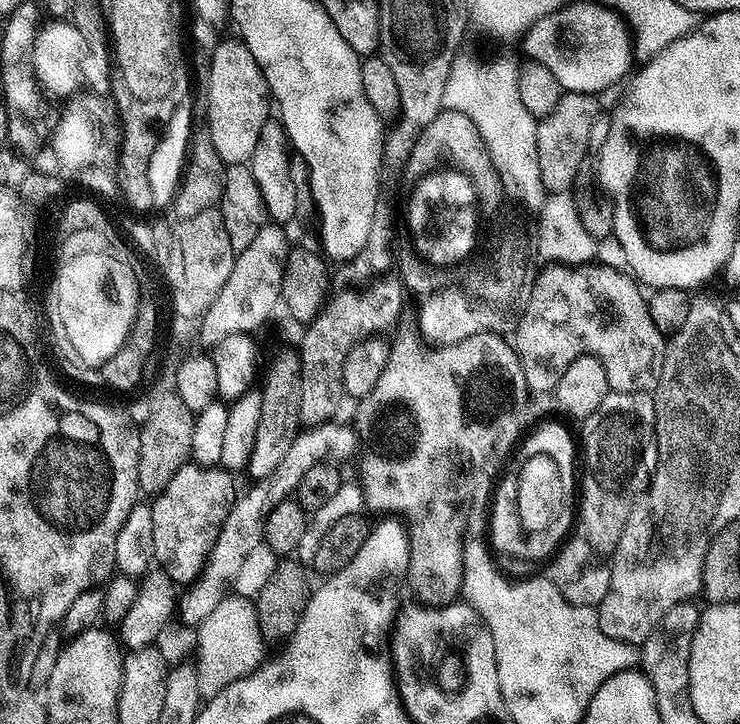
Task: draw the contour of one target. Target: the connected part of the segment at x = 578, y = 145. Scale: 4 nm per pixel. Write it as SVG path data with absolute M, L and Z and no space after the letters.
M564 92L558 98L558 106L550 110L550 114L539 117L535 125L536 130L536 157L538 170L542 176L542 186L545 193L567 192L576 183L576 176L585 167L584 154L589 153L590 128L601 115L600 108L596 105L597 97L590 92Z

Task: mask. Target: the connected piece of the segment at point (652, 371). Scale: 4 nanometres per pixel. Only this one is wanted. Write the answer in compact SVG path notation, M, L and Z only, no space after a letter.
M593 262L590 264L581 264L579 266L548 266L544 273L537 275L532 285L531 297L524 308L523 314L517 319L514 331L515 338L512 338L513 345L522 362L523 373L526 374L526 382L529 391L548 393L555 389L558 378L565 373L571 362L578 357L590 356L596 357L602 362L602 366L606 370L606 378L608 379L608 387L614 392L652 392L656 384L660 380L660 371L664 365L664 349L666 347L666 336L658 330L658 326L654 326L654 318L650 318L650 310L645 293L640 293L637 281L633 279L627 271L619 272L616 268L611 268L608 264L600 264L601 262Z

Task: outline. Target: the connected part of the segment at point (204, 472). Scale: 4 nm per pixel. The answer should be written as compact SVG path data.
M189 462L170 478L170 486L151 501L154 560L176 585L191 584L204 569L228 511L236 503L238 487L232 480L235 480L233 473L219 466L203 468L198 463Z

